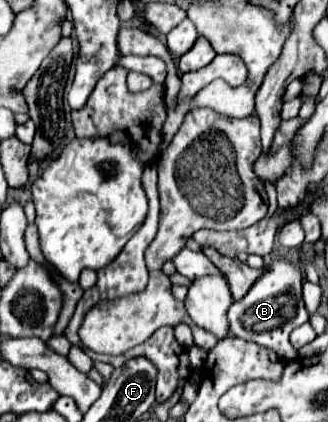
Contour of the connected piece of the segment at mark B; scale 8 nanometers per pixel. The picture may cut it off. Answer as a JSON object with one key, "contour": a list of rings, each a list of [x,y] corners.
{"contour":[[[274,258],[270,262],[270,268],[258,278],[258,282],[254,282],[248,294],[230,306],[228,312],[230,332],[242,340],[258,342],[274,350],[284,362],[292,362],[294,358],[298,358],[298,352],[292,348],[288,336],[294,328],[298,328],[310,318],[302,300],[302,284],[304,284],[302,268],[298,268],[286,258]]]}

